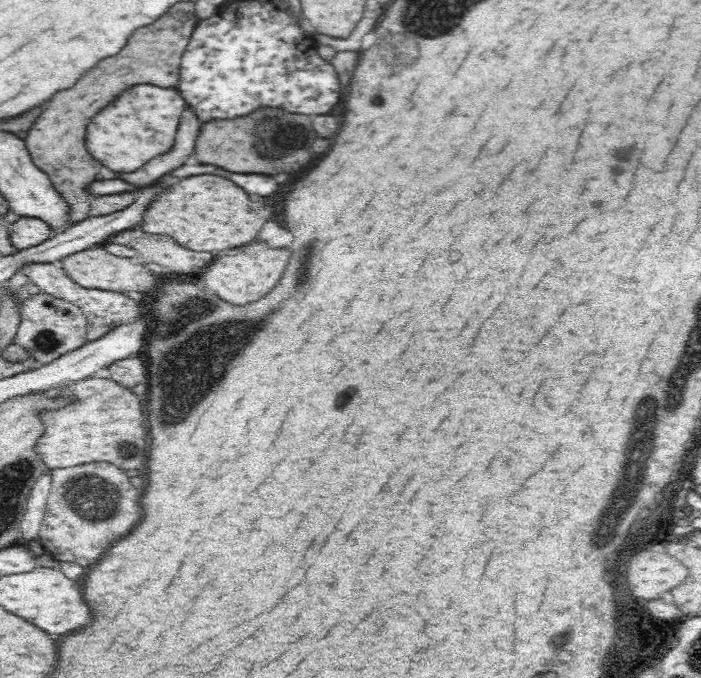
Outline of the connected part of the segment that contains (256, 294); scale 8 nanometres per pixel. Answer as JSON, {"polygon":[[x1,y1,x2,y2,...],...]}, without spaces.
{"polygon":[[248,244,246,248,238,248,236,254,216,258,204,272,204,286,226,304,244,306,256,302,278,284,288,262,288,256,290,256,288,250,272,250,262,244]]}

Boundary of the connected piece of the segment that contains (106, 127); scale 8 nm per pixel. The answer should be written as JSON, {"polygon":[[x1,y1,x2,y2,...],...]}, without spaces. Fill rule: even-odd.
{"polygon":[[138,86,134,92,132,88,122,96,120,108,96,118,98,126,90,126,86,146,90,154,110,170,134,172,140,166,144,166,148,160,172,150,180,118,164,118,164,116,178,116,182,108,184,108,184,102,176,98,172,90,164,90,156,86],[118,120,122,120,122,124,126,120,126,126,110,126,110,124,120,124]]}

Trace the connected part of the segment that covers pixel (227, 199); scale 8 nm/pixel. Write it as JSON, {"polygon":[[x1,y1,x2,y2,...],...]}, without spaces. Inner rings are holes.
{"polygon":[[190,176,158,196,146,210,142,228,148,234,168,234,182,246,200,252,220,252,256,240,262,224,272,220,270,204,252,202,234,182,222,176]]}

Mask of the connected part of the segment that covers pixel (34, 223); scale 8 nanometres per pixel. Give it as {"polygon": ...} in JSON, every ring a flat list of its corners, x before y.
{"polygon":[[21,217,18,221,7,224,7,230,7,240,17,250,36,246,54,236,46,223,32,217]]}

